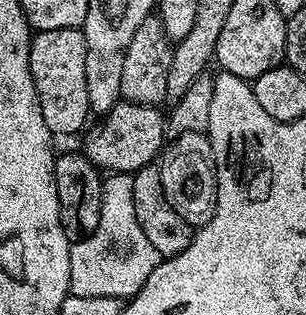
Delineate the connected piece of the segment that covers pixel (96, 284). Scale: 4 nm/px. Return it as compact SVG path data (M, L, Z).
M111 173L102 179L100 224L86 238L70 248L70 292L76 297L133 298L158 267L160 255L144 236L140 220L136 220L136 207L132 200L132 177Z

